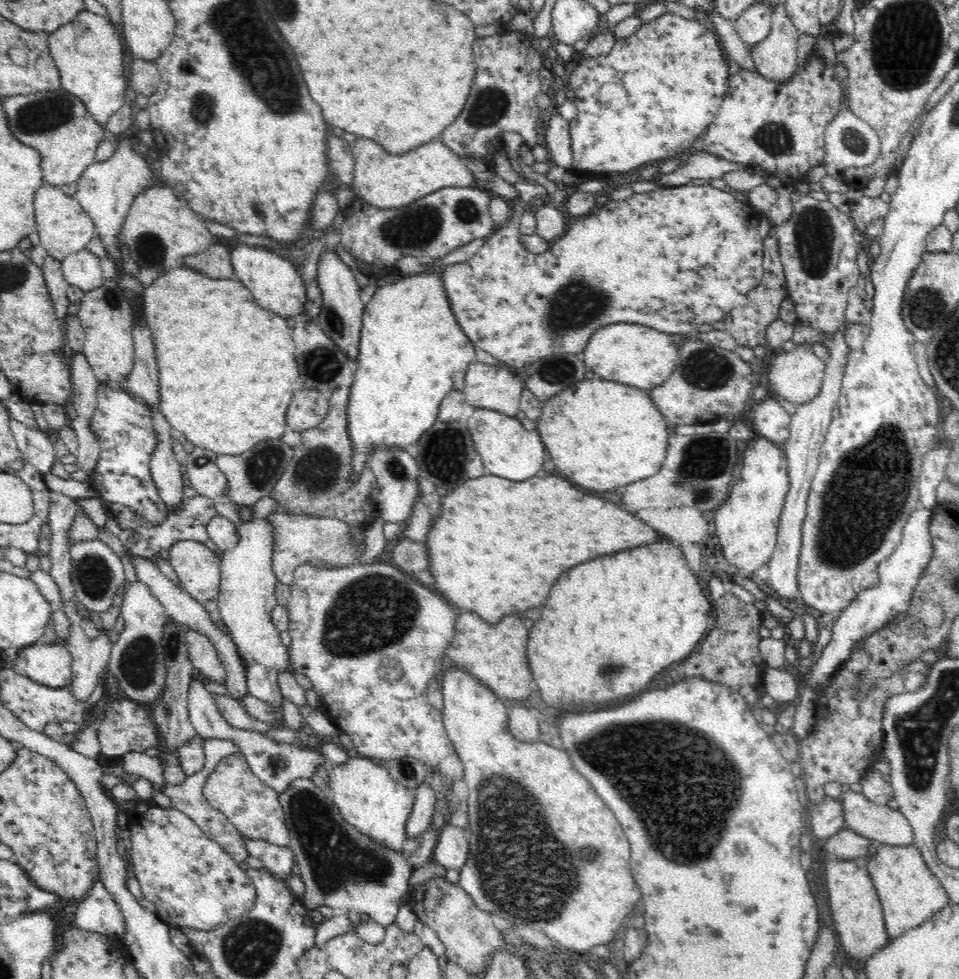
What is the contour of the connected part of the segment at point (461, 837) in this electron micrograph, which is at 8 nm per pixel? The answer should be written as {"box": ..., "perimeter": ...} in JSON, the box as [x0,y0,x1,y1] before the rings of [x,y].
{"box":[432,824,470,871],"perimeter":[[[445,824],[439,830],[439,840],[432,852],[434,863],[446,869],[460,871],[469,860],[470,844],[466,840],[466,830]]]}

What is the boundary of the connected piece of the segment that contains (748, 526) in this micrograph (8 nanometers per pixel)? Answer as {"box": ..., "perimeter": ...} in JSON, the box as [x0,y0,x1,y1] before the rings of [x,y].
{"box":[714,435,789,575],"perimeter":[[[759,435],[749,440],[748,444],[741,457],[742,468],[737,469],[739,481],[730,486],[728,498],[715,509],[714,518],[716,536],[725,559],[730,565],[753,575],[772,558],[778,540],[782,506],[789,491],[789,476],[788,460],[782,446]]]}

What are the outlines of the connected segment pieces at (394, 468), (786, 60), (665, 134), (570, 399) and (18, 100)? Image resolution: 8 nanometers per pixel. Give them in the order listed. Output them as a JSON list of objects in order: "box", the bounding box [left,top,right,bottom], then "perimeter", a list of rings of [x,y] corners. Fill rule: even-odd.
[{"box":[369,448,420,526],"perimeter":[[[375,448],[371,450],[371,462],[369,467],[376,477],[376,485],[380,488],[380,493],[374,497],[374,504],[377,508],[378,516],[388,522],[396,522],[403,526],[412,516],[414,500],[420,496],[420,486],[418,486],[418,476],[420,468],[418,462],[410,456],[407,450],[401,448]]]},{"box":[750,4,799,84],"perimeter":[[[772,4],[770,34],[750,48],[756,70],[768,80],[784,84],[798,69],[799,30],[793,25],[784,4]]]},{"box":[566,12,730,176],"perimeter":[[[667,12],[653,21],[642,23],[634,34],[622,39],[617,38],[614,42],[614,48],[605,55],[594,58],[588,56],[582,59],[571,72],[571,75],[567,76],[566,82],[566,93],[574,97],[573,101],[578,111],[575,119],[570,122],[570,141],[572,141],[572,155],[574,155],[574,162],[572,162],[570,170],[582,176],[603,176],[613,172],[627,173],[634,168],[638,168],[638,166],[677,157],[684,150],[697,144],[698,138],[706,132],[710,124],[713,124],[715,115],[720,109],[720,104],[722,104],[722,100],[728,92],[728,76],[730,76],[728,61],[724,59],[720,45],[716,33],[701,24],[697,19],[686,19]]]},{"box":[536,375,673,493],"perimeter":[[[592,375],[592,380],[583,380],[546,400],[542,406],[542,416],[538,416],[536,423],[552,467],[567,476],[572,484],[601,493],[656,474],[665,462],[666,448],[673,435],[671,424],[652,403],[648,391],[602,380],[595,375]]]},{"box":[1,87,105,187],"perimeter":[[[60,87],[54,91],[5,97],[1,105],[11,133],[22,144],[28,144],[39,152],[46,184],[58,187],[77,182],[84,170],[95,162],[94,154],[98,143],[105,138],[105,131],[92,119],[77,96],[70,96]]]}]

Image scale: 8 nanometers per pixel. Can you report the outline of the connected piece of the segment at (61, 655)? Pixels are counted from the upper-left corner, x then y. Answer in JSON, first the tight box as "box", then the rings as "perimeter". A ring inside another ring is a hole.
{"box":[13,641,72,688],"perimeter":[[[41,641],[20,649],[13,662],[16,672],[50,688],[64,688],[72,680],[72,657],[66,646]]]}

